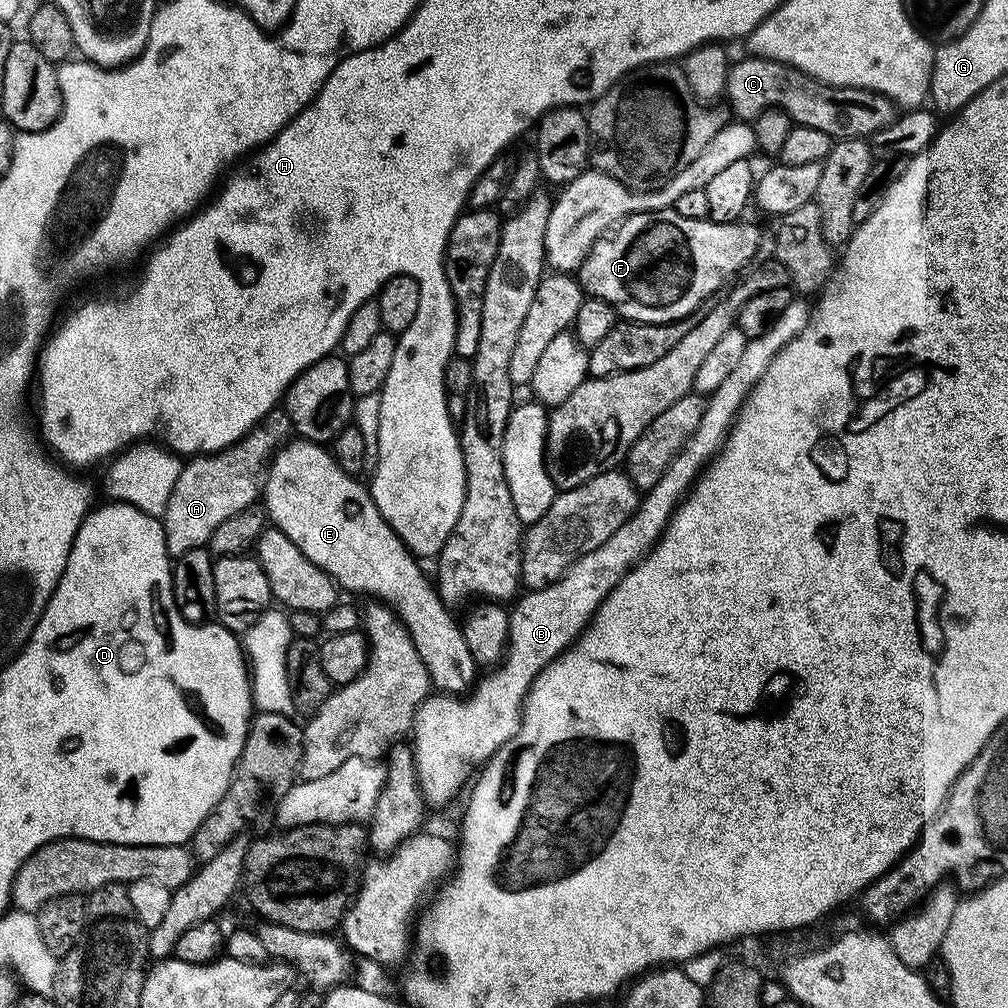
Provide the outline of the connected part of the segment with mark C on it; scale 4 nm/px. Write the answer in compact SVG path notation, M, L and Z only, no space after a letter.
M751 54L745 57L745 60L740 60L737 64L735 61L728 70L726 101L732 107L732 112L736 115L733 117L737 121L755 122L767 108L781 108L791 118L793 125L810 126L833 138L854 140L871 138L897 118L897 105L881 92L871 92L865 88L835 88L789 64Z

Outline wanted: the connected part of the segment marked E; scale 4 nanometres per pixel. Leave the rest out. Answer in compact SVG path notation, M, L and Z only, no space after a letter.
M296 438L273 456L262 489L262 505L275 528L282 530L282 534L286 534L286 538L290 538L290 542L294 542L294 546L298 546L298 550L302 550L302 554L306 554L306 558L310 558L310 562L321 568L343 591L345 588L348 592L365 592L372 596L368 598L387 604L400 617L418 650L418 658L422 658L426 666L433 689L444 694L467 693L478 679L478 665L470 654L470 646L466 646L463 627L448 613L451 612L449 605L440 599L433 581L424 577L421 561L379 513L369 489L356 480L359 479L353 473L338 466L325 445Z

